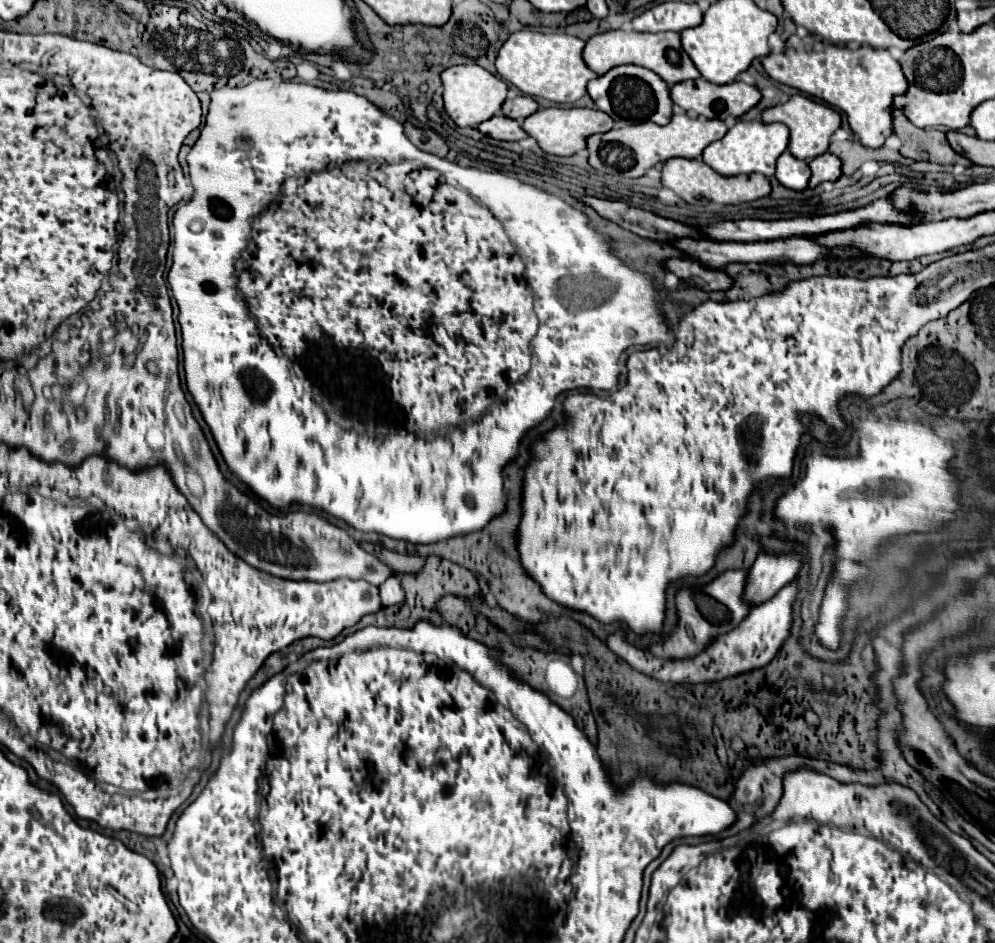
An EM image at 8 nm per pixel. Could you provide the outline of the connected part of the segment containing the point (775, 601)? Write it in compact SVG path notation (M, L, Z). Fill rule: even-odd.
M795 582L787 584L785 588L781 588L767 604L761 604L757 608L751 608L749 618L743 620L743 624L737 624L737 628L733 628L733 632L725 632L725 636L719 636L717 640L713 640L713 644L709 644L709 648L705 648L705 652L699 652L695 658L687 658L687 660L661 660L659 656L653 656L649 650L637 648L631 642L621 642L621 638L627 638L625 630L617 630L611 636L607 636L607 646L621 656L625 662L629 662L635 670L663 680L663 682L675 682L675 684L685 684L685 682L713 682L713 680L723 680L741 672L749 672L753 668L761 668L765 664L769 664L769 660L773 660L773 656L777 654L777 650L781 648L783 640L789 636L789 628L791 628L791 604L797 596L797 586Z

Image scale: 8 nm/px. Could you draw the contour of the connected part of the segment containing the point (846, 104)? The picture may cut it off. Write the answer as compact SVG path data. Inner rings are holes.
M791 36L785 54L769 54L761 62L773 80L843 110L863 146L881 148L885 138L893 134L893 96L905 94L909 82L901 72L901 64L887 50L875 50L871 46L849 50L847 46L833 46L811 36Z

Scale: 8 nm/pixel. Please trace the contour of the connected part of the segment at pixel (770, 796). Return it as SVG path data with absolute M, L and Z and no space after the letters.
M787 756L787 758L771 758L759 766L751 766L745 770L745 774L737 780L735 784L735 792L729 800L731 808L737 812L737 822L727 828L727 832L721 832L719 836L703 836L703 838L709 838L709 840L721 840L721 838L727 838L727 836L735 836L747 828L751 828L757 820L765 818L765 816L771 816L771 812L777 808L779 800L781 800L781 792L783 792L783 776L785 772L795 772L797 768L803 768L803 762L801 758L797 756Z

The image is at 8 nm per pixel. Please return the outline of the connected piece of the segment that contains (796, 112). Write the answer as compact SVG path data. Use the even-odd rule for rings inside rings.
M795 94L789 98L789 102L785 104L777 104L773 108L767 108L763 112L763 118L761 118L765 124L771 124L771 122L781 122L785 124L789 130L791 130L791 142L789 142L789 152L799 158L799 160L813 160L821 154L827 152L829 148L829 140L833 136L833 132L841 126L841 116L837 110L825 106L825 104L817 104L809 98L805 98L803 94Z

